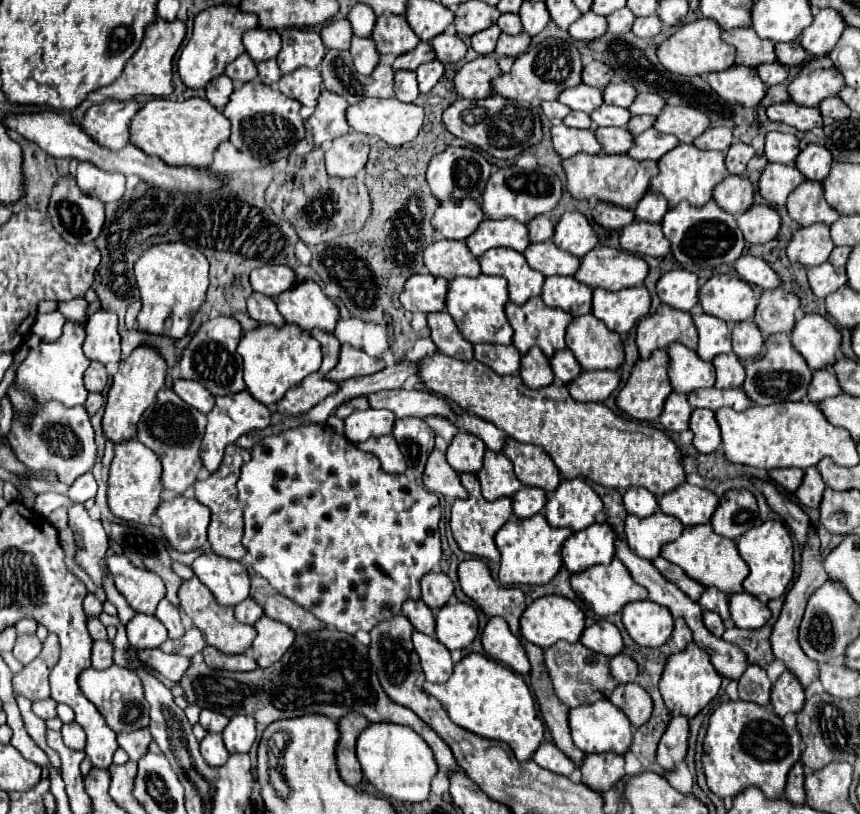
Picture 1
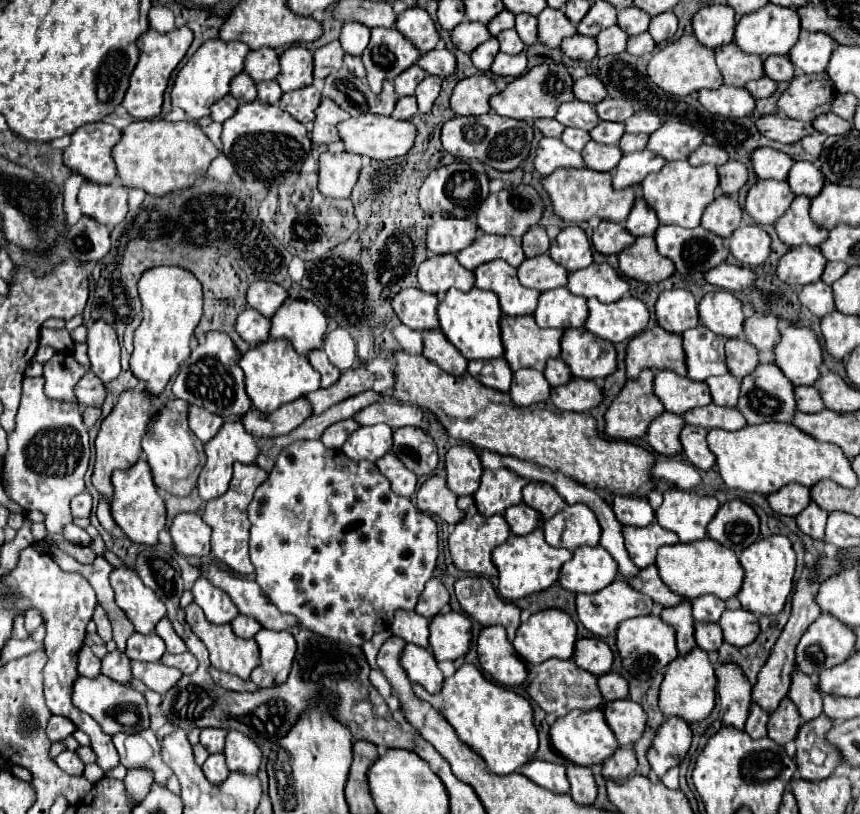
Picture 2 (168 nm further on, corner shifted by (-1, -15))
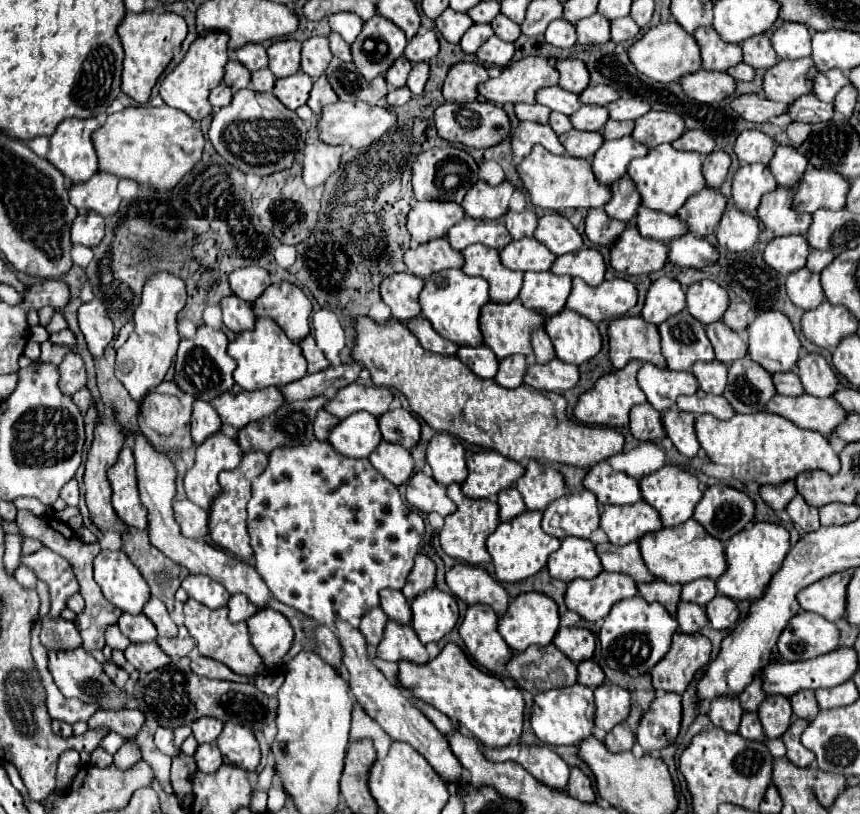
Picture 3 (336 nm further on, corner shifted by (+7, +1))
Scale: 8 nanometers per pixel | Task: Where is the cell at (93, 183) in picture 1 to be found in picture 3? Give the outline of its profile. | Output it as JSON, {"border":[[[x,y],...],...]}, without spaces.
{"border":[[[97,172],[87,182],[75,182],[69,188],[69,198],[79,212],[95,210],[101,216],[111,216],[117,212],[121,202],[121,196],[117,194],[117,176]]]}

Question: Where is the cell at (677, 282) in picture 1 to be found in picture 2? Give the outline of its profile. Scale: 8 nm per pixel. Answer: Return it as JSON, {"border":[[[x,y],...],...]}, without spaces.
{"border":[[[665,290],[661,292],[657,306],[657,324],[673,334],[683,334],[687,328],[699,324],[697,302],[689,290]]]}

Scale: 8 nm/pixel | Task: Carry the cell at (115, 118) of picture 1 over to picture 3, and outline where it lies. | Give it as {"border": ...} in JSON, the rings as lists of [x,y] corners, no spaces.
{"border":[[[95,116],[83,120],[67,118],[53,132],[47,160],[71,182],[89,180],[99,168],[97,152],[91,142],[91,136],[99,126]]]}

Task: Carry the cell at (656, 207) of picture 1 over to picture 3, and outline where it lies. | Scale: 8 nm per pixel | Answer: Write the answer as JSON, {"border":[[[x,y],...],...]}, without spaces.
{"border":[[[625,174],[621,180],[613,182],[611,192],[613,192],[613,198],[605,206],[605,212],[615,220],[631,222],[637,216],[637,208],[641,206],[641,196],[639,196],[633,180],[629,180],[629,174]]]}

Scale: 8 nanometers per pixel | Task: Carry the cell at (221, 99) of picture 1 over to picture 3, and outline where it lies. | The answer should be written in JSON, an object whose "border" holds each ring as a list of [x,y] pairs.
{"border":[[[221,82],[217,88],[211,90],[209,102],[211,102],[213,110],[219,110],[219,108],[223,108],[223,106],[227,106],[227,104],[231,102],[231,96],[233,96],[233,92],[231,92],[231,90]]]}

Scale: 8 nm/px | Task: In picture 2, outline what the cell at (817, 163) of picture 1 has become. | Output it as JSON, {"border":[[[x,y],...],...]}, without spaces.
{"border":[[[795,162],[789,170],[787,184],[795,196],[809,196],[815,198],[821,192],[825,180],[817,164],[813,162]]]}

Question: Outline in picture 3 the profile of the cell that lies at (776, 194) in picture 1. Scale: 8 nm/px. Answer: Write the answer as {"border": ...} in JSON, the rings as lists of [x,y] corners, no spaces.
{"border":[[[743,164],[733,178],[733,200],[743,212],[755,214],[761,196],[775,190],[777,182],[765,164]]]}

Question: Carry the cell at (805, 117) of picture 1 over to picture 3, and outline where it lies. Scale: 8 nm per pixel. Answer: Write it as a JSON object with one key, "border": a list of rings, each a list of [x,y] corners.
{"border":[[[743,94],[731,102],[731,108],[749,122],[769,122],[775,116],[787,112],[787,104],[771,102],[759,94]]]}

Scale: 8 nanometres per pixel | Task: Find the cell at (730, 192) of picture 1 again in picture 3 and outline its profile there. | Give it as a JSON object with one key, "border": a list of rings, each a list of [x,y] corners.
{"border":[[[703,188],[697,196],[691,196],[677,214],[683,216],[683,220],[687,220],[691,234],[707,236],[717,230],[725,206],[727,206],[727,198],[719,190]]]}

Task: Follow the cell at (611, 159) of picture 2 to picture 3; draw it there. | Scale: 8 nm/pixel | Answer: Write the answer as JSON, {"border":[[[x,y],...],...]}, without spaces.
{"border":[[[569,130],[565,134],[559,136],[561,144],[565,146],[569,156],[575,158],[593,158],[593,154],[601,148],[601,144],[605,142],[601,132],[581,132],[581,130]]]}

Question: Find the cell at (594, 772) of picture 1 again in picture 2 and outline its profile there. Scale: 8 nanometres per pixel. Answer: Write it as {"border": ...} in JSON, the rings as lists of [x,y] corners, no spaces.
{"border":[[[619,748],[617,752],[613,752],[613,756],[609,756],[609,760],[605,760],[603,776],[605,776],[605,780],[621,782],[627,776],[631,776],[635,772],[635,768],[637,768],[635,752],[631,748]]]}

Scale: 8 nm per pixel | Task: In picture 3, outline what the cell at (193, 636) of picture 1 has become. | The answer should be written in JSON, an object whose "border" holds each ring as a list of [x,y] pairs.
{"border":[[[157,638],[157,644],[173,660],[187,656],[191,652],[191,648],[195,646],[195,642],[191,638]]]}

